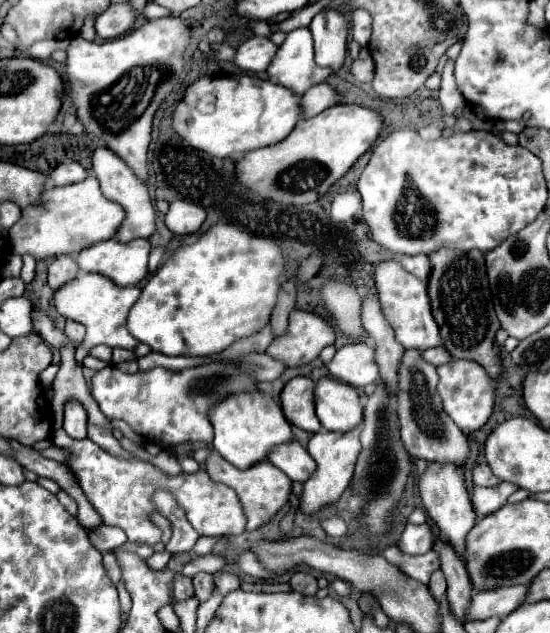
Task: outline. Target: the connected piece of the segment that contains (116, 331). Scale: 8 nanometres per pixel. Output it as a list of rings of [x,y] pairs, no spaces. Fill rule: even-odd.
[[[90,272],[78,274],[76,280],[64,284],[64,288],[56,290],[56,296],[54,296],[56,310],[64,318],[76,320],[76,322],[86,326],[86,340],[76,350],[76,360],[80,364],[82,364],[82,358],[90,352],[90,348],[94,348],[98,344],[106,344],[110,348],[126,348],[126,350],[134,350],[138,346],[136,338],[126,328],[128,312],[134,306],[134,302],[138,300],[138,296],[140,296],[140,288],[136,288],[136,286],[118,286],[108,276],[90,274]]]

